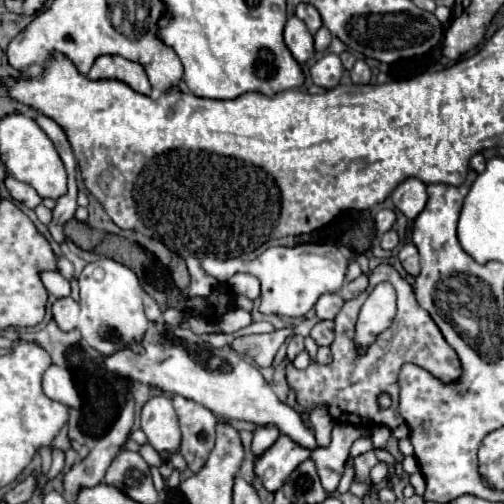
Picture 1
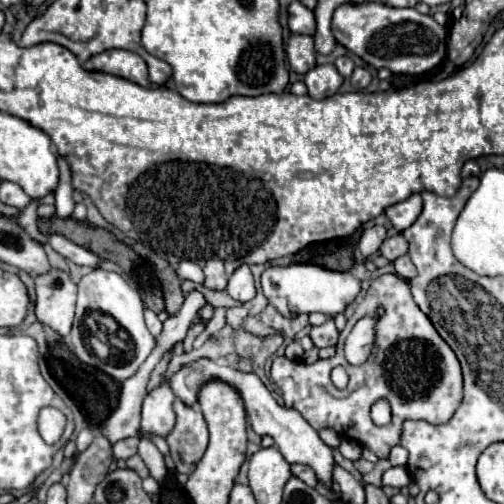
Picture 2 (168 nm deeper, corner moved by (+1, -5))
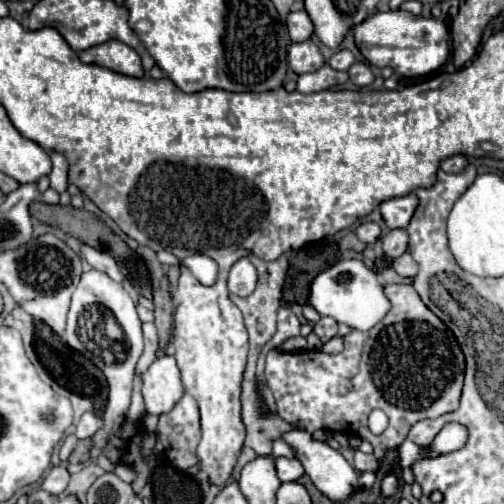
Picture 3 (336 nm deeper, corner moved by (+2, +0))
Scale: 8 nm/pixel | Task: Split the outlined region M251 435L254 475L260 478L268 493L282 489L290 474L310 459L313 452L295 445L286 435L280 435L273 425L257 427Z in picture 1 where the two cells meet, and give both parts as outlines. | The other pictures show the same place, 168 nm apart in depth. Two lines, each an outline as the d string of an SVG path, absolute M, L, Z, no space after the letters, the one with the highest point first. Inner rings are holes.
M273 425L257 427L251 435L253 437L251 449L255 457L262 455L263 450L268 450L280 436L279 430L275 429Z
M282 434L268 450L263 450L262 455L255 457L254 475L260 478L262 486L268 493L275 493L282 489L290 474L302 462L310 459L312 452L312 450L302 449L300 445L295 445L291 438Z

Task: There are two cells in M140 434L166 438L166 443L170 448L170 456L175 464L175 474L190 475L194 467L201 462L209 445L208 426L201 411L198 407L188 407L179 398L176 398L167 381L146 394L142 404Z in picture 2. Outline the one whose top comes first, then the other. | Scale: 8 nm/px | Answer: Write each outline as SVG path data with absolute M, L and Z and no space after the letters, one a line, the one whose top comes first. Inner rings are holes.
M167 381L148 392L142 404L140 420L140 434L166 438L173 431L176 424L174 401L171 386Z
M176 398L173 407L176 424L166 437L166 443L175 464L175 474L190 475L209 445L208 426L198 407L188 407L179 398Z

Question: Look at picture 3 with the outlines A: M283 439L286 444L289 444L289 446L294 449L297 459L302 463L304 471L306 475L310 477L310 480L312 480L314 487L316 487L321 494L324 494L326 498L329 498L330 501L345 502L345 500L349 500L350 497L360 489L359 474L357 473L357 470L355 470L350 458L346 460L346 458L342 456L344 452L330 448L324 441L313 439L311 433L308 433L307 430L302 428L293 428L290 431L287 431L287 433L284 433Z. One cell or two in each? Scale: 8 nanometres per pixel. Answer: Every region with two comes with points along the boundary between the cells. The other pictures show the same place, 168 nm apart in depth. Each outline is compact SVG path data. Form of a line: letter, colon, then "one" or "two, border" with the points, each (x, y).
A: one

